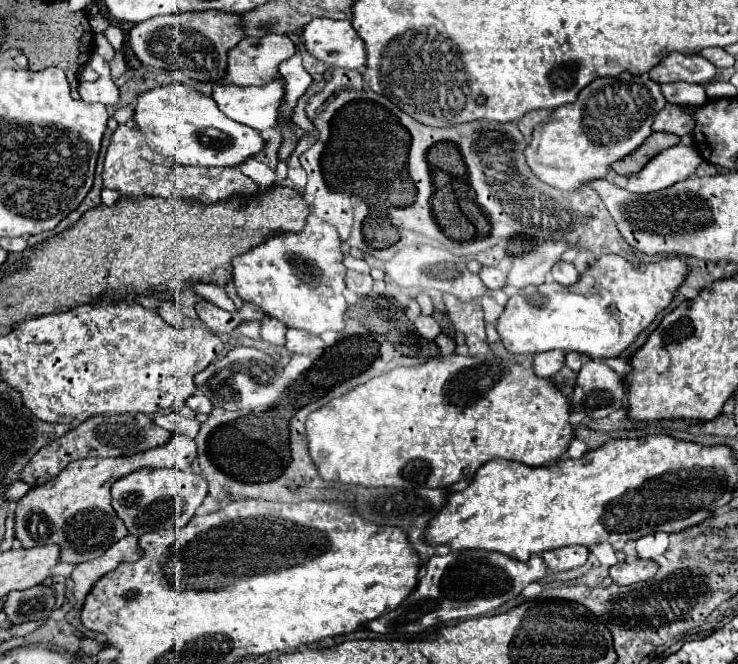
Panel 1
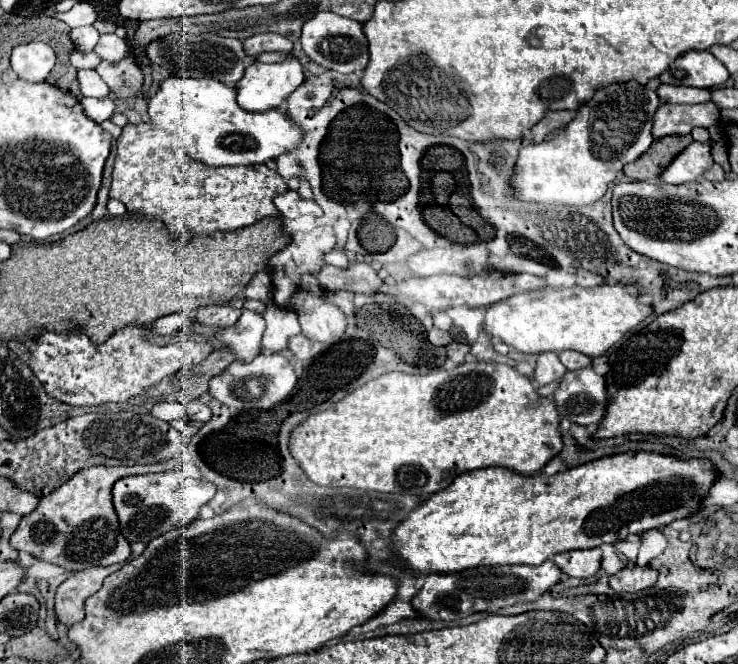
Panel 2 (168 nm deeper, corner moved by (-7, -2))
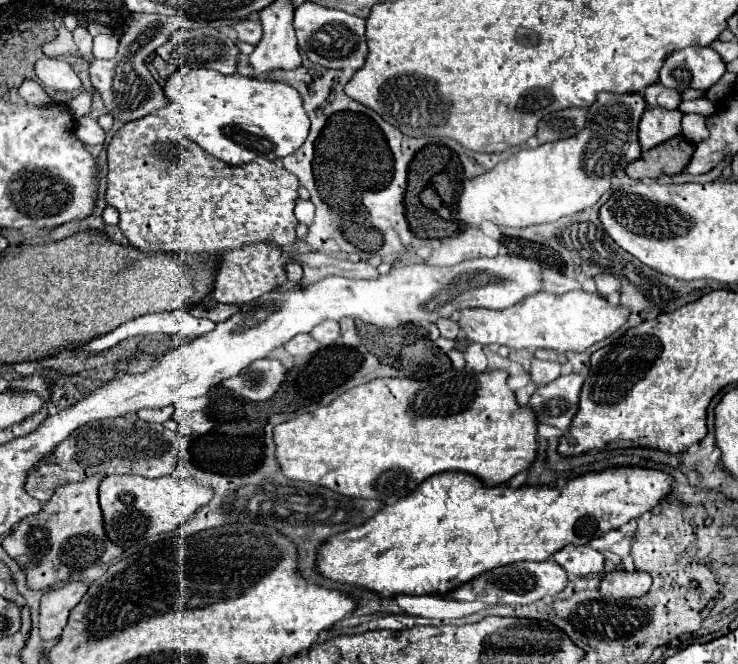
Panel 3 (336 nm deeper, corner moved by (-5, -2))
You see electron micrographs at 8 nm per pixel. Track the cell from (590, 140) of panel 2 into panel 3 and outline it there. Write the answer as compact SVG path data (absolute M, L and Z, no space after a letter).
M600 92L596 102L588 108L584 130L576 136L538 148L524 148L498 162L490 172L464 182L464 192L458 200L458 218L464 224L490 220L498 226L524 228L554 222L594 206L610 188L614 172L624 170L642 156L638 124L646 108L648 104L640 92Z

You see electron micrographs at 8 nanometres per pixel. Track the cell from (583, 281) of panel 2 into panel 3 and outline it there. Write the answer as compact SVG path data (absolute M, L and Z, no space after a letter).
M598 274L598 276L594 276L594 284L596 284L596 290L602 296L610 296L612 292L620 290L620 282L614 276L610 276L610 274Z

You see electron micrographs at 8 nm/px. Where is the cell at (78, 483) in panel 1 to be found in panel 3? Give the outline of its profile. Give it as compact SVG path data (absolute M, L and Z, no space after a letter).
M96 474L88 480L64 484L56 488L52 498L34 516L26 516L18 522L2 546L24 568L32 590L50 588L64 582L72 572L86 570L94 564L110 564L124 550L108 540L104 530L104 514L98 502L98 488L104 476Z

